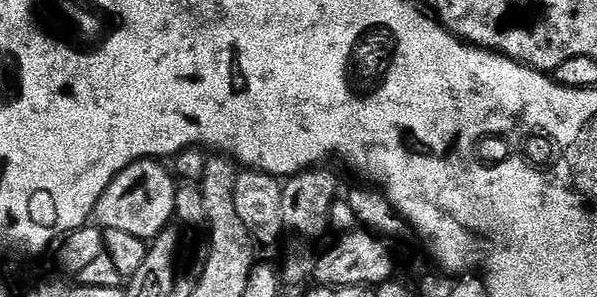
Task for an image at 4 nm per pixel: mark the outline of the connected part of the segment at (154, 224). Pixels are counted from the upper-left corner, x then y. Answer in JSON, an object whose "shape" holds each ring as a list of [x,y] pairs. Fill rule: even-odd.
{"shape":[[[138,159],[129,165],[101,193],[101,201],[95,206],[94,222],[103,229],[125,229],[125,233],[133,233],[133,237],[152,240],[155,236],[168,230],[169,221],[176,218],[175,190],[176,180],[172,172],[167,171],[162,162],[154,159]]]}

